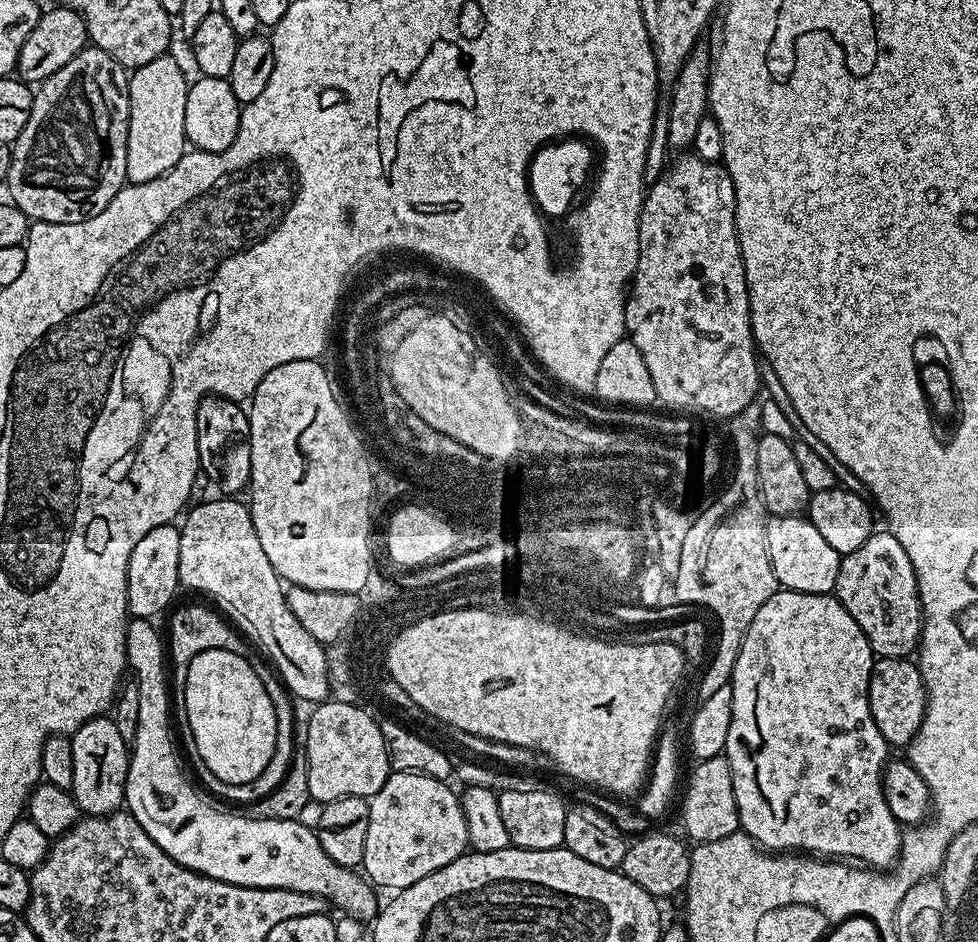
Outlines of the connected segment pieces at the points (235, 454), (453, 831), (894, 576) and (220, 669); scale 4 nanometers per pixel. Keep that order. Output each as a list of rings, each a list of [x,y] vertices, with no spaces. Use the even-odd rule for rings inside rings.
[[[206,396],[200,400],[195,414],[196,441],[198,442],[200,469],[203,475],[220,488],[223,495],[236,496],[243,487],[251,481],[250,454],[249,454],[249,420],[247,411],[234,400],[228,400],[222,396]]]
[[[393,771],[382,790],[370,797],[370,826],[366,830],[366,854],[362,872],[377,889],[399,890],[414,886],[414,882],[434,874],[434,870],[442,870],[442,866],[454,862],[469,851],[464,805],[461,797],[457,793],[455,796],[448,787],[445,781],[435,780],[426,774]]]
[[[876,530],[858,550],[854,550],[849,556],[843,557],[838,570],[838,578],[834,595],[840,601],[840,605],[858,622],[862,634],[870,642],[873,653],[877,657],[899,656],[907,657],[917,651],[924,627],[924,612],[920,609],[920,595],[918,594],[918,582],[914,574],[914,566],[910,558],[906,558],[906,550],[902,550],[902,544],[887,530]]]
[[[210,649],[198,654],[189,664],[186,674],[185,690],[182,697],[184,712],[188,715],[188,728],[192,731],[192,740],[196,743],[196,752],[200,755],[200,764],[208,768],[222,782],[249,784],[262,770],[274,754],[276,745],[276,719],[270,694],[262,686],[253,661],[248,656],[239,656],[230,650]]]

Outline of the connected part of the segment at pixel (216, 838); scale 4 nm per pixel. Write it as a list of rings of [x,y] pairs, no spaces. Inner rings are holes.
[[[132,618],[128,621],[126,630],[127,667],[133,672],[135,683],[139,685],[138,726],[134,740],[130,744],[128,758],[128,777],[124,791],[124,804],[132,817],[158,842],[158,846],[174,862],[192,872],[200,872],[215,880],[227,884],[237,884],[243,888],[285,888],[311,896],[322,896],[329,905],[341,908],[348,916],[356,920],[371,921],[377,915],[377,889],[359,871],[338,866],[322,850],[322,842],[318,842],[315,831],[299,820],[263,820],[254,818],[251,814],[239,816],[236,812],[219,812],[211,808],[198,793],[192,789],[192,784],[180,773],[180,760],[176,757],[176,744],[172,741],[172,720],[168,711],[172,704],[170,699],[170,676],[164,673],[166,666],[166,640],[148,618]]]

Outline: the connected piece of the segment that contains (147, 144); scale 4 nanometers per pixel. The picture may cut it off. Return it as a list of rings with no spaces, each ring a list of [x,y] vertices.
[[[165,54],[135,69],[128,78],[128,137],[126,174],[134,184],[150,182],[184,157],[186,151],[185,111],[189,84],[178,70],[175,55]]]

